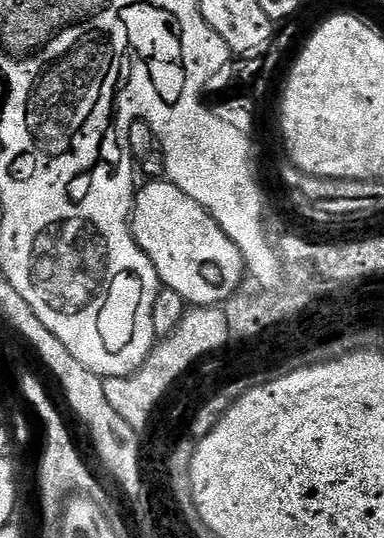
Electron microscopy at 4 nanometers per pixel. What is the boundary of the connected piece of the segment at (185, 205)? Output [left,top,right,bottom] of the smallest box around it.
[132,179,244,307]

